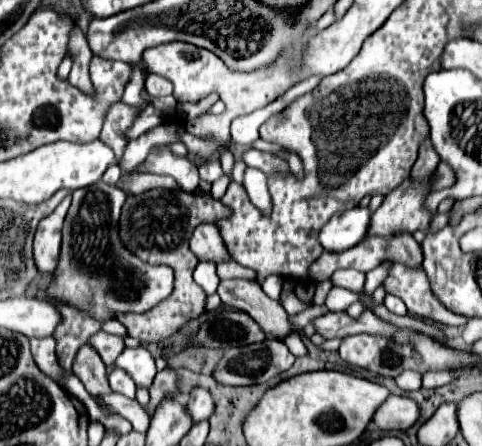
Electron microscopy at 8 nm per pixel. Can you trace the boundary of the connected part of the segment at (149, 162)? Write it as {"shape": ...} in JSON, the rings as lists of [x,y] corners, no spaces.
{"shape":[[[152,147],[146,161],[140,163],[130,173],[158,173],[158,175],[170,175],[176,179],[176,183],[184,191],[196,191],[198,189],[198,169],[196,163],[192,163],[188,157],[178,157],[170,151],[170,147]]]}

